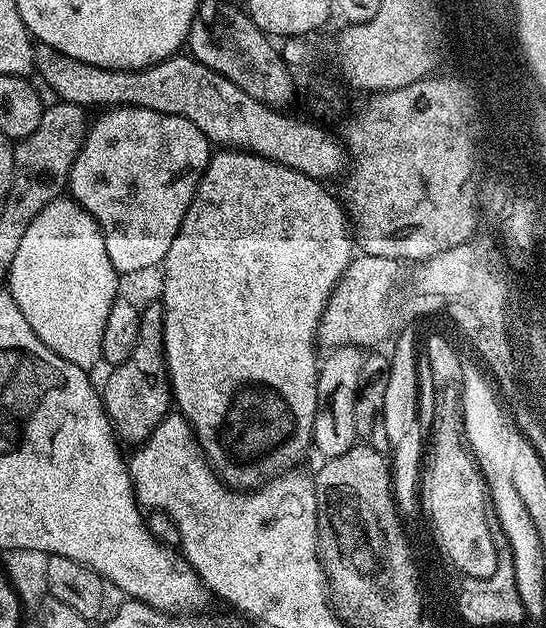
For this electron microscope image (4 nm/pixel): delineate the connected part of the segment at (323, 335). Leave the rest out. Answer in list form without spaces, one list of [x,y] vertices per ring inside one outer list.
[[[364,253],[354,254],[327,301],[321,324],[317,326],[318,344],[325,349],[353,346],[373,349],[376,343],[388,340],[391,333],[391,307],[387,307],[387,287],[399,285],[395,277],[403,277],[403,267],[398,260]]]

